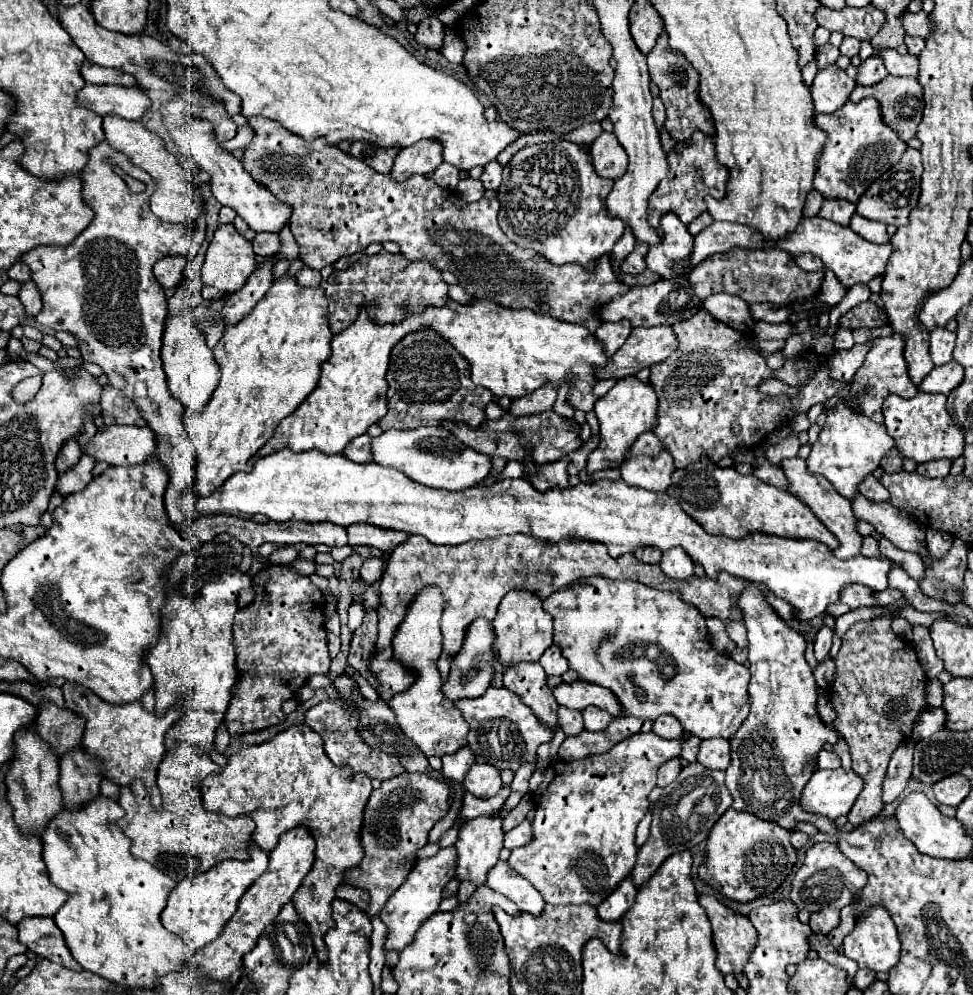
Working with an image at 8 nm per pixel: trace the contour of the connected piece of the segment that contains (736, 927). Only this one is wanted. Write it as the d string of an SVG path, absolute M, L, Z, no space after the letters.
M699 895L699 903L707 911L707 917L713 927L713 941L717 949L717 969L727 975L743 973L747 959L751 959L751 951L755 949L757 931L753 923L725 905L721 905L711 895Z

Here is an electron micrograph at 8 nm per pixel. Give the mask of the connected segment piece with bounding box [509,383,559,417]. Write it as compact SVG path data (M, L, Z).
M547 383L547 387L539 387L531 395L515 399L509 407L509 413L521 417L521 415L537 415L537 413L549 411L549 409L553 409L553 403L557 399L557 391L559 391L559 385Z

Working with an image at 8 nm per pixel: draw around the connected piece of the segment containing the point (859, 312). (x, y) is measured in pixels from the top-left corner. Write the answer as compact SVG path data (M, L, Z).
M865 301L855 305L851 311L847 311L841 317L841 327L849 327L849 329L857 329L857 327L883 327L887 321L887 313L883 309L879 309L873 301Z

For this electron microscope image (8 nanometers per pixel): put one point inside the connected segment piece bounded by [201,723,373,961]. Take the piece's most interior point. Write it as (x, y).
(288, 781)

